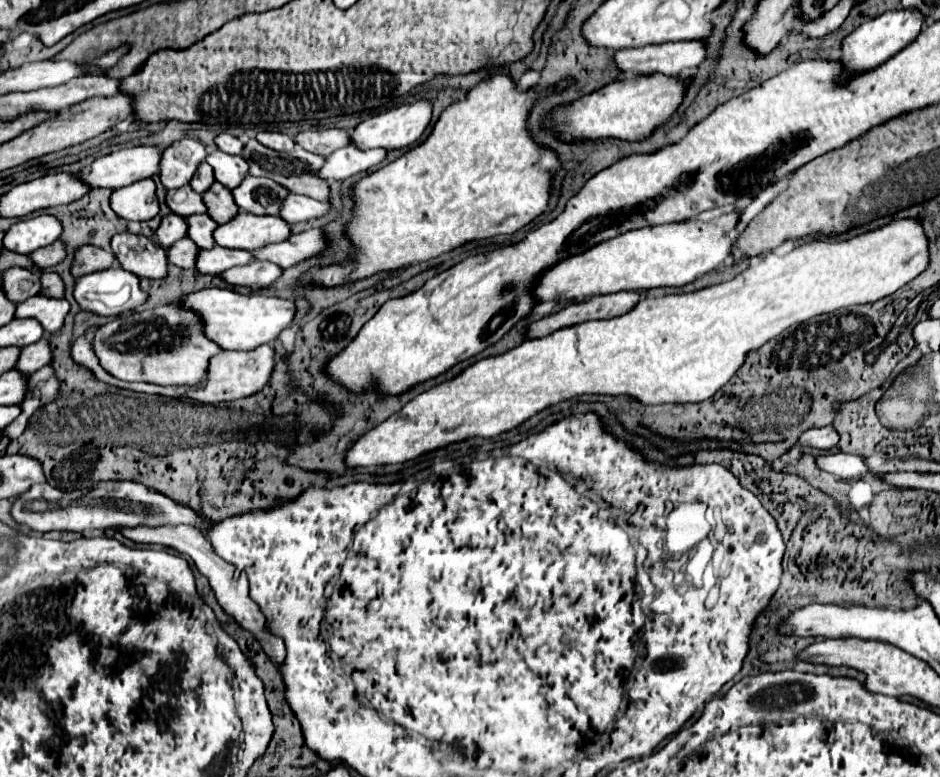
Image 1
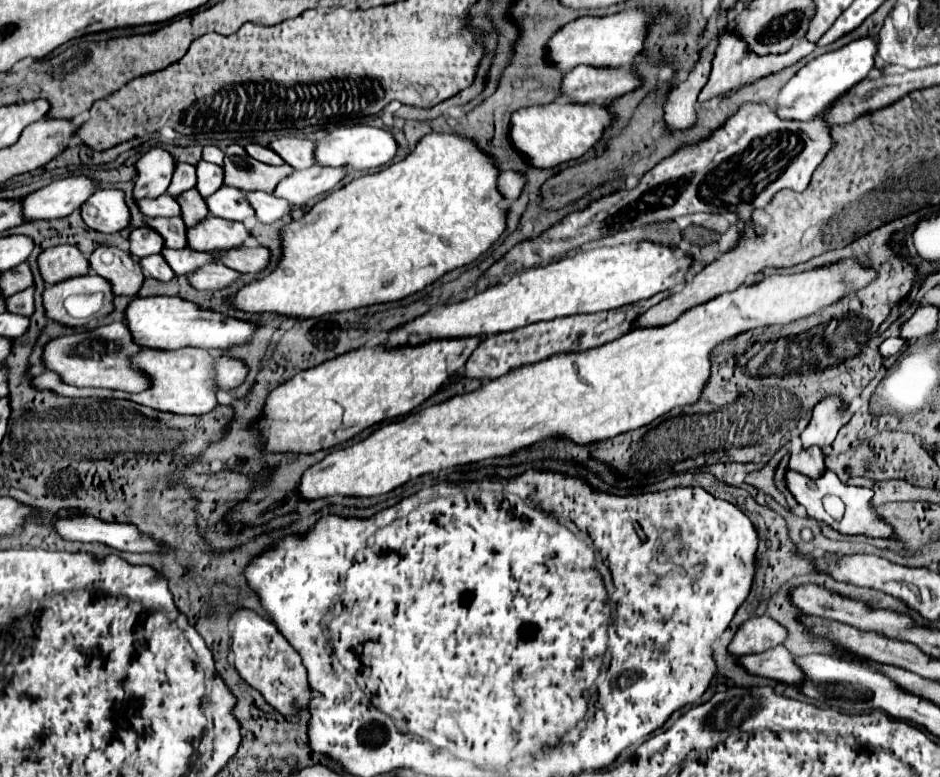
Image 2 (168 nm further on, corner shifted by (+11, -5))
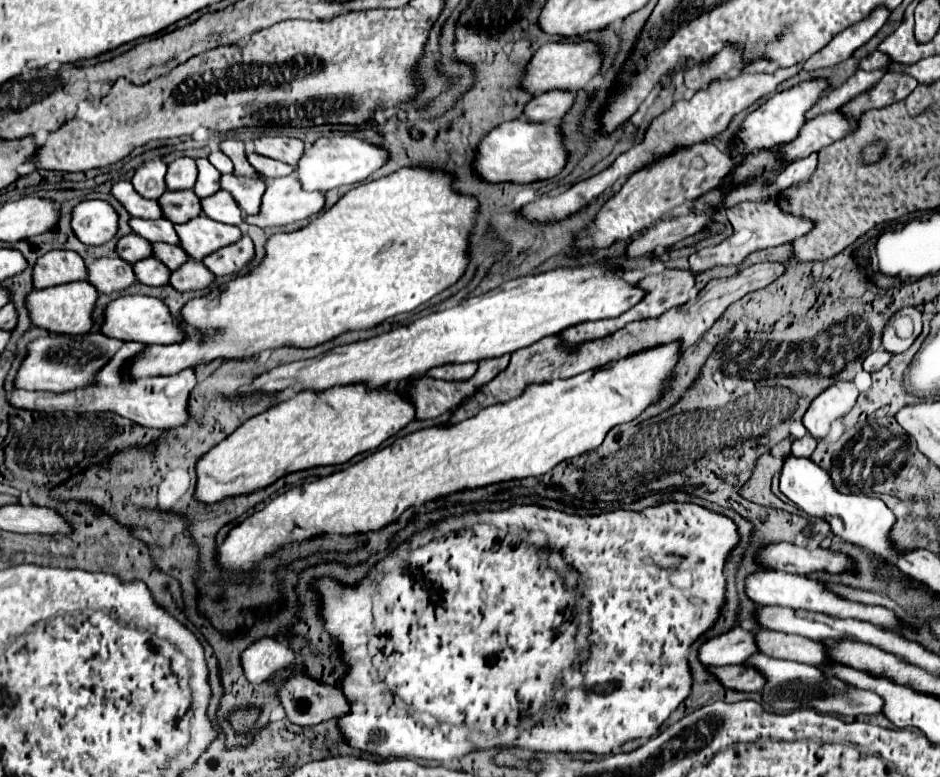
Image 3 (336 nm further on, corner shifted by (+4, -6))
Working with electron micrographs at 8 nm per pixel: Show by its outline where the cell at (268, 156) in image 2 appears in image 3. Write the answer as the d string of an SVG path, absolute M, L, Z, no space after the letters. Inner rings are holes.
M246 152L246 156L248 156L248 162L252 164L252 168L256 168L256 172L260 172L260 176L266 180L288 176L294 172L292 166L278 162L278 160L272 160L272 158L266 158L266 156L260 156L256 152Z

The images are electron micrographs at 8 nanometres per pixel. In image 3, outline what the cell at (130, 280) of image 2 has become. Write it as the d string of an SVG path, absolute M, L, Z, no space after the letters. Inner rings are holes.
M100 258L88 266L88 280L100 294L122 292L136 282L132 264L122 258Z

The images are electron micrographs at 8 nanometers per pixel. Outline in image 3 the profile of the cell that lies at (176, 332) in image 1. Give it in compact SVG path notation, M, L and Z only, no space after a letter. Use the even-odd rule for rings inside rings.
M88 332L84 336L44 336L28 344L26 358L14 376L14 388L22 390L46 390L46 392L68 392L84 386L96 370L100 370L110 356L122 346L122 340L100 336L100 332Z

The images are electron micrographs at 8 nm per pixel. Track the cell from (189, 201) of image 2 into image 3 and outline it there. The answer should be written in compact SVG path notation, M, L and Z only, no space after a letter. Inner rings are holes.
M168 190L158 198L158 204L164 218L172 220L172 224L184 224L200 214L200 198L194 194L194 190Z

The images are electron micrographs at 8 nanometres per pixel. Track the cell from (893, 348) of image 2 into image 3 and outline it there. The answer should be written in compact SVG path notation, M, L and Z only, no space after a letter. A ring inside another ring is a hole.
M880 350L869 354L863 361L862 366L866 372L874 373L884 367L890 361L892 354Z

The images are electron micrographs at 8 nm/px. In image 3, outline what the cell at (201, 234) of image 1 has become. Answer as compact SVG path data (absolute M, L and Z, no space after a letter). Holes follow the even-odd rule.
M130 218L130 228L134 234L148 242L166 242L166 244L180 244L174 224L166 218L160 220L144 220L144 218Z

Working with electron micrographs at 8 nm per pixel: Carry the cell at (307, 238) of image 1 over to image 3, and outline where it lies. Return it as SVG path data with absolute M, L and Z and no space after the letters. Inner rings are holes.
M242 236L238 242L228 244L216 252L212 252L210 256L206 256L202 262L204 266L216 274L216 276L228 276L238 272L240 268L244 268L254 256L254 246L250 236Z

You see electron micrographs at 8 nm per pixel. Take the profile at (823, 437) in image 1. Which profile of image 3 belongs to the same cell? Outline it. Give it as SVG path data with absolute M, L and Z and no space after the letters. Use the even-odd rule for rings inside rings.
M838 382L828 386L822 394L818 394L808 410L804 412L804 426L808 428L808 432L820 440L828 434L830 424L838 418L844 416L846 412L852 410L852 406L856 404L858 398L858 388L852 382Z

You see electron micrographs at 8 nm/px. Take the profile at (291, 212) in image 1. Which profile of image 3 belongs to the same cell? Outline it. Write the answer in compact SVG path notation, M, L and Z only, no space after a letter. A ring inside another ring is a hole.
M224 174L220 178L220 188L232 194L244 214L258 214L260 198L264 194L264 182L260 182L260 178L240 178L234 174Z

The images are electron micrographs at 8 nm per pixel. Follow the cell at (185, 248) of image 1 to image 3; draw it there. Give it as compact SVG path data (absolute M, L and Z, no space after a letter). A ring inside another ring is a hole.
M144 258L144 260L138 260L132 264L134 272L136 272L136 280L140 284L146 284L146 286L164 286L168 284L168 278L170 278L170 270L160 264L160 260L156 258Z

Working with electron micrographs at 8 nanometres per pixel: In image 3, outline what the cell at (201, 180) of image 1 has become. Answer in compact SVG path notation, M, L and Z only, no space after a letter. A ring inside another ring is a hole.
M178 158L168 164L166 188L168 190L190 190L196 182L196 164L192 158Z

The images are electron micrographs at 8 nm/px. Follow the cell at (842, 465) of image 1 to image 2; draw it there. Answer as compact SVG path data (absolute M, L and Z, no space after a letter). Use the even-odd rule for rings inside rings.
M809 447L809 449L805 449L805 451L797 453L797 455L791 455L789 469L817 479L817 477L821 477L827 471L825 455L821 453L819 447Z

